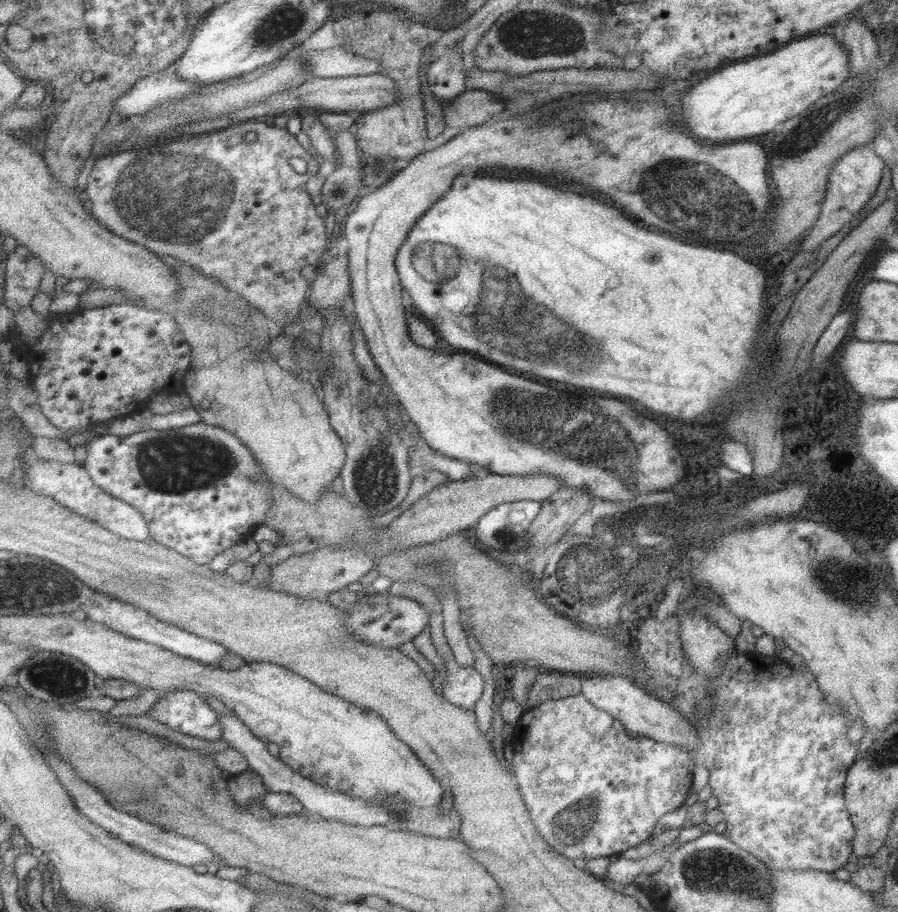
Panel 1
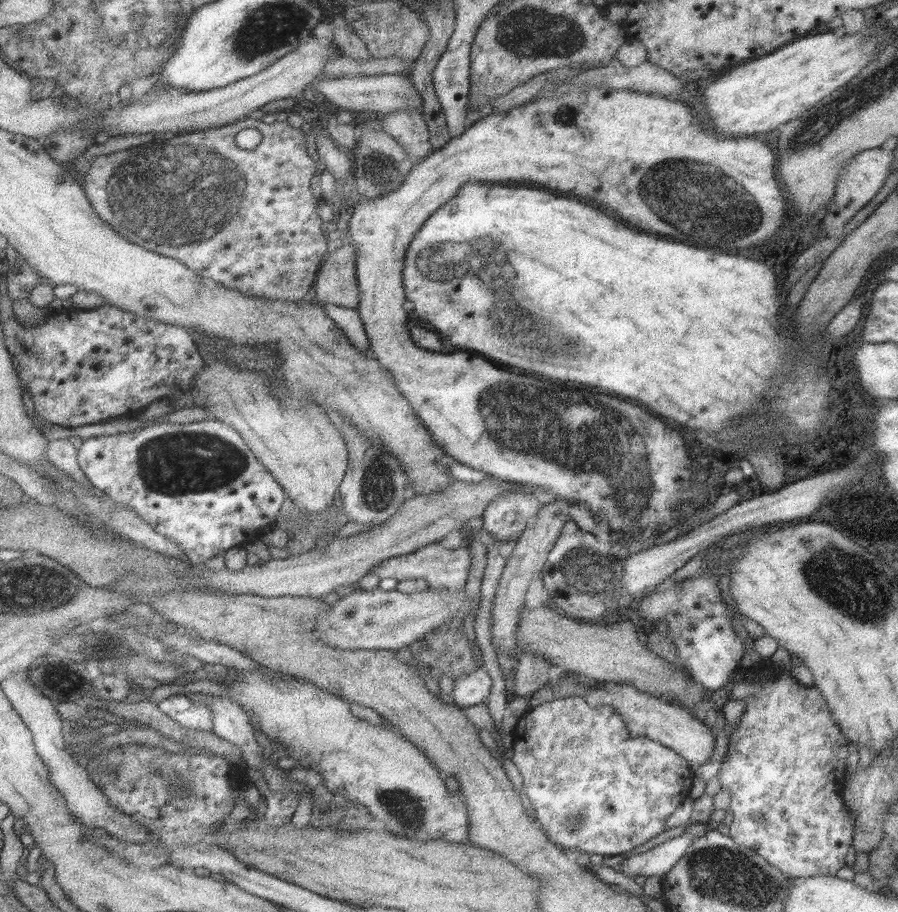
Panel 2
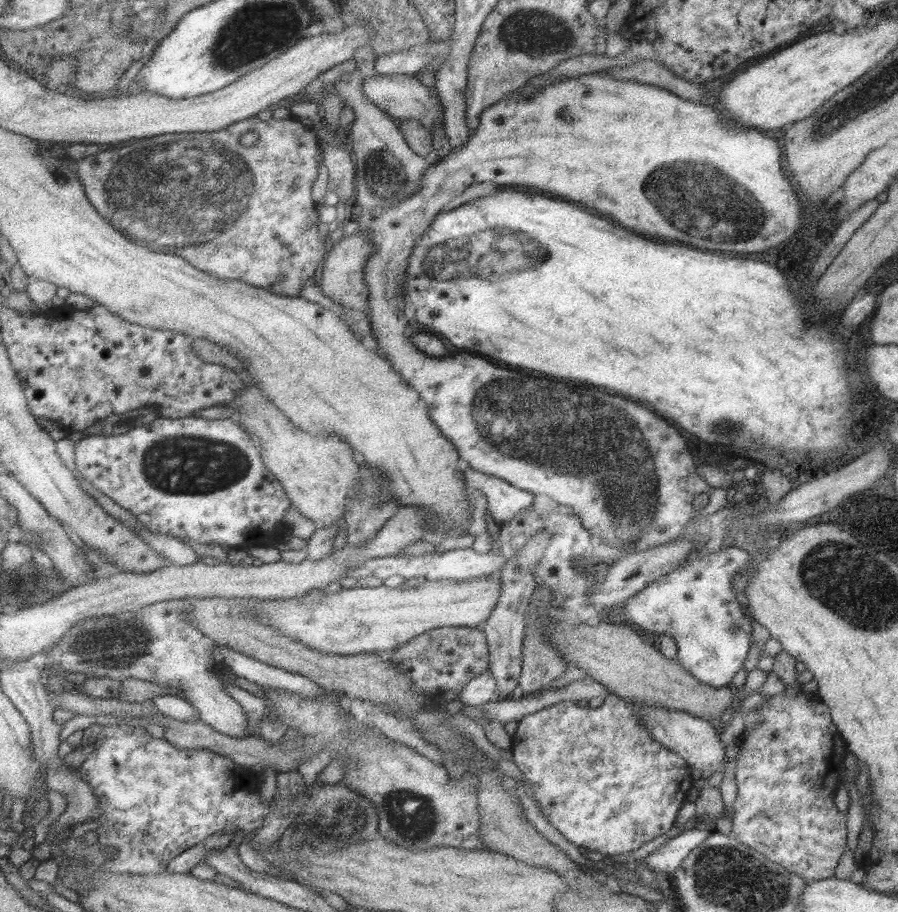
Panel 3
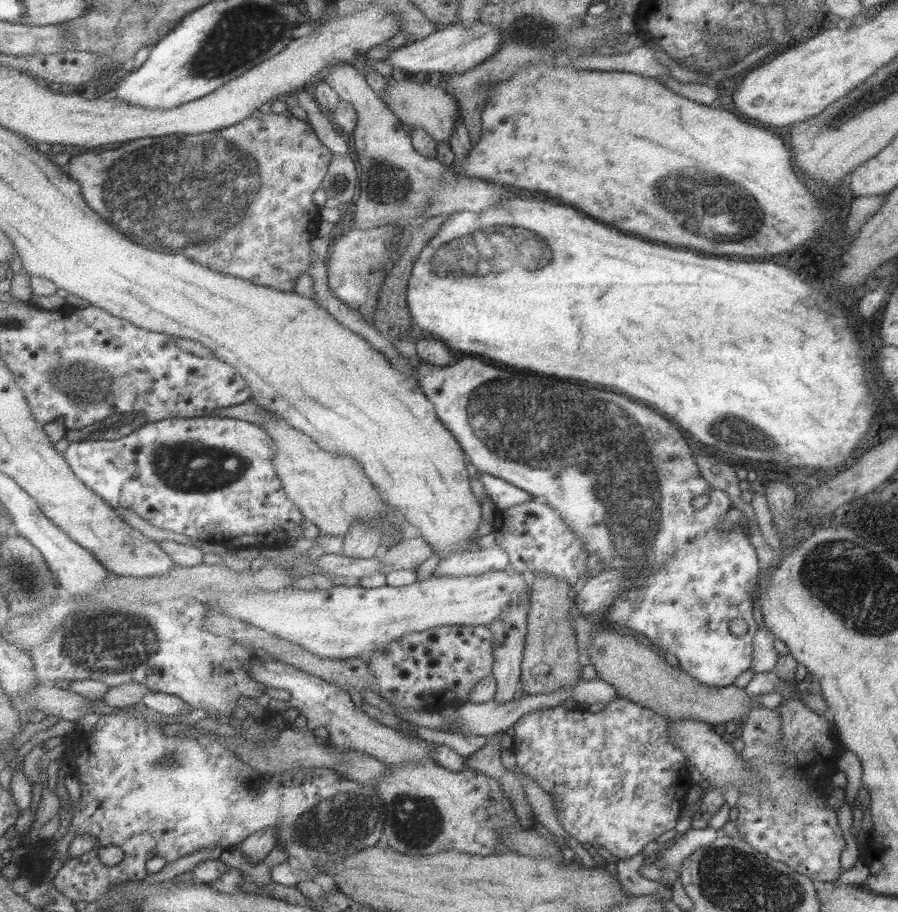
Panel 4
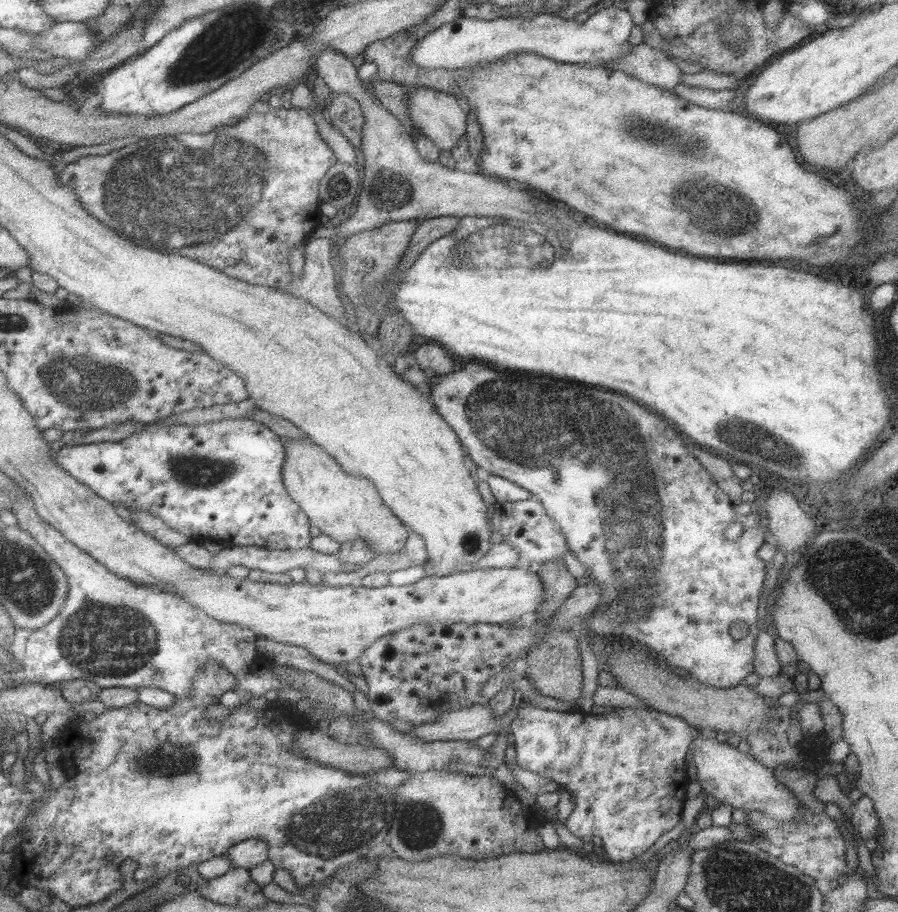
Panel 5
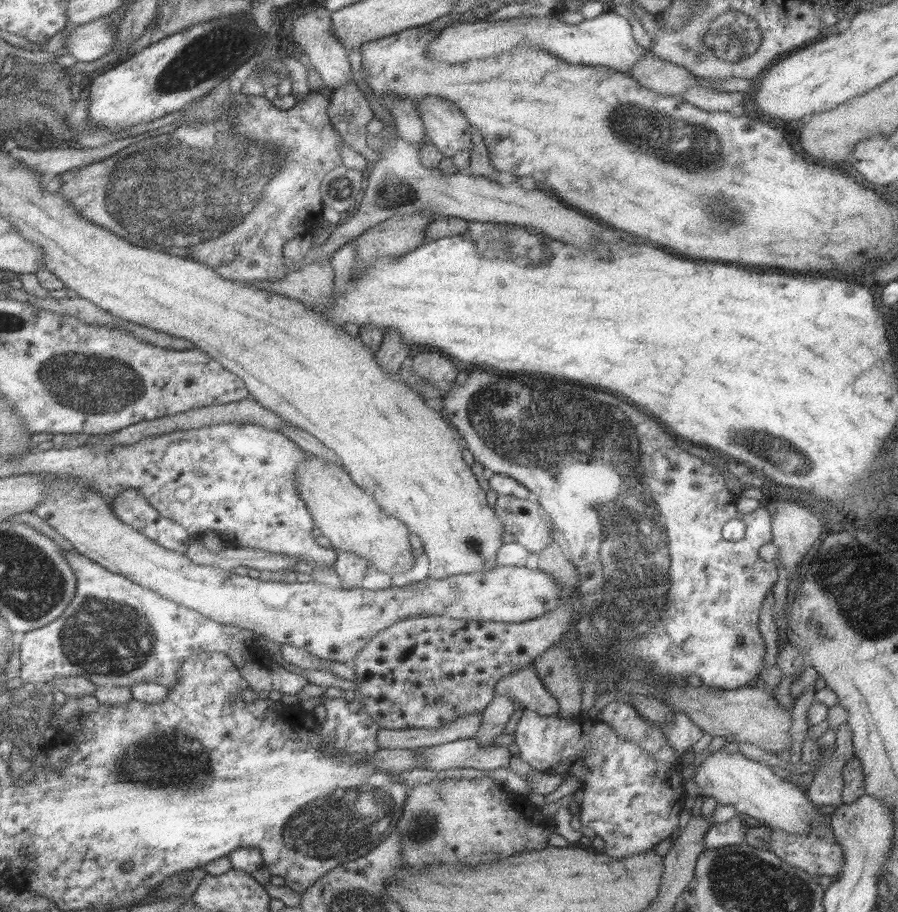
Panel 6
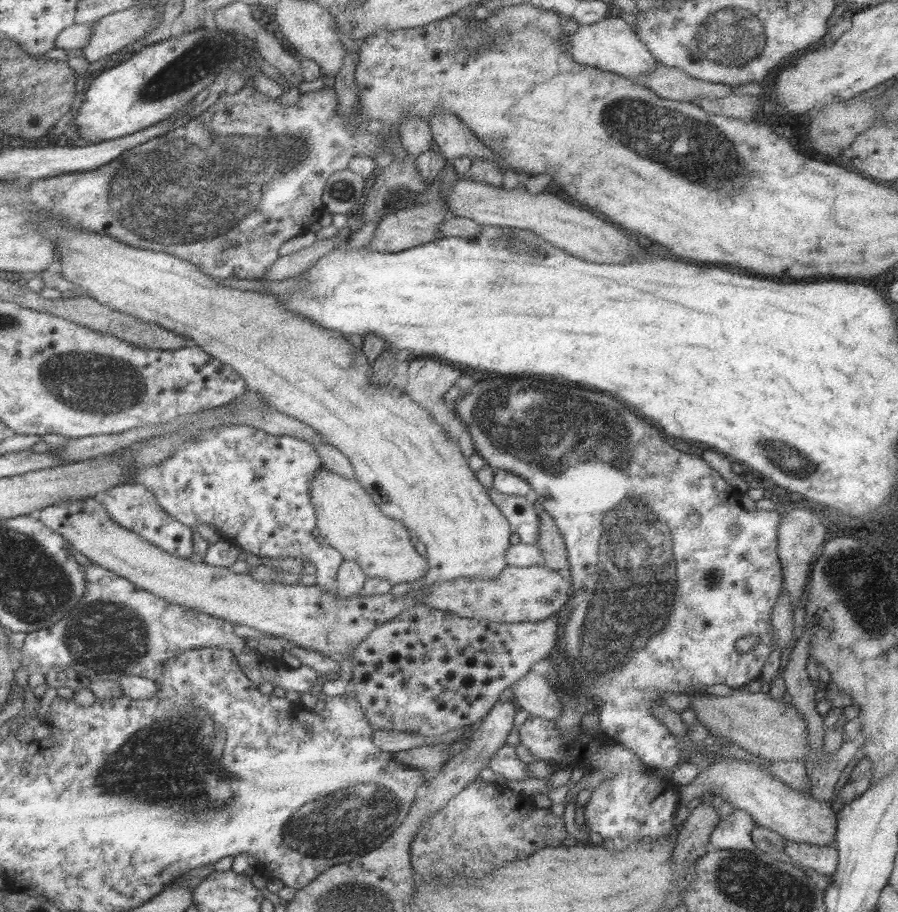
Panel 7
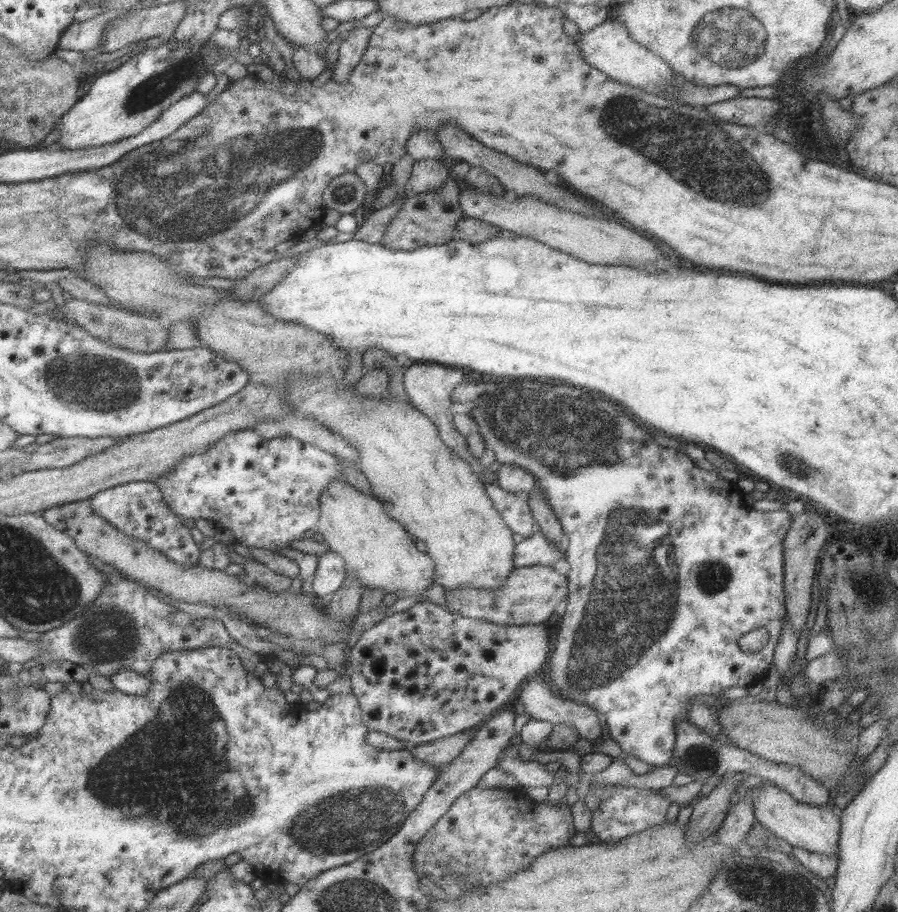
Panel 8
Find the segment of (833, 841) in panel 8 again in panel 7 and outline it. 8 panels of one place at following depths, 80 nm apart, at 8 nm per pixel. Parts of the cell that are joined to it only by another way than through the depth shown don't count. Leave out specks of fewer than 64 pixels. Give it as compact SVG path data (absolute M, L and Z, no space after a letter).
M713 761L689 784L679 785L677 802L687 805L688 801L699 799L705 792L712 792L718 801L731 804L734 810L747 812L758 826L774 830L787 841L803 841L817 846L833 841L836 816L831 811L831 802L820 802L804 795L800 790L773 778L753 761Z

